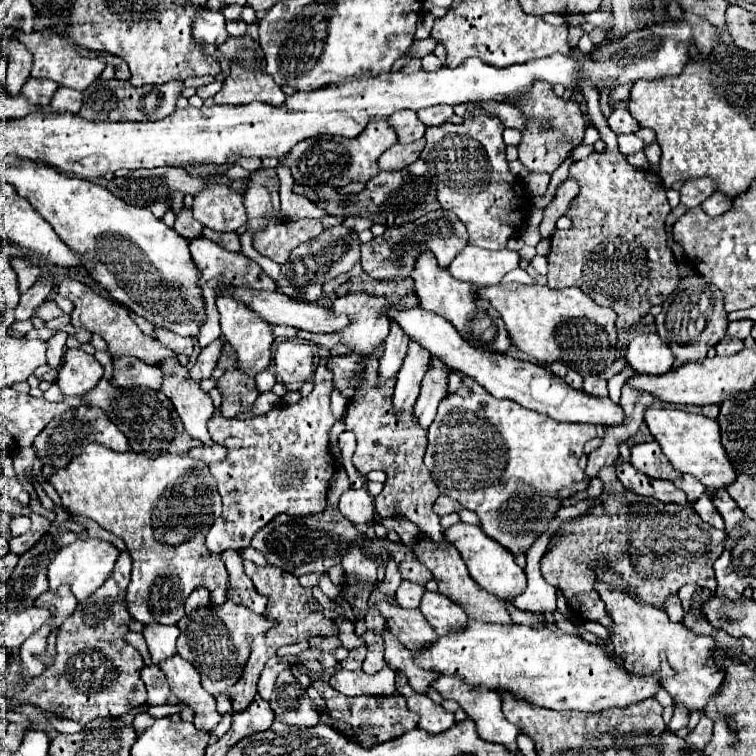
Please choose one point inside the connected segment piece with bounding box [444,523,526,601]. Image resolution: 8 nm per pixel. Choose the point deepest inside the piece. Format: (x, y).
(491, 566)

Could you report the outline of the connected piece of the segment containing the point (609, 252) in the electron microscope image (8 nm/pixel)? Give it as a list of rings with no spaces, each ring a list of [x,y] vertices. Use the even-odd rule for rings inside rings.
[[[596,89],[584,91],[584,101],[588,107],[588,115],[594,127],[600,133],[600,139],[606,143],[602,153],[592,153],[590,157],[572,163],[570,179],[578,181],[580,193],[574,197],[566,217],[572,221],[572,227],[566,231],[556,229],[550,237],[550,253],[548,253],[548,287],[550,289],[564,289],[564,287],[578,287],[588,293],[594,303],[602,307],[610,307],[618,313],[618,317],[636,317],[636,323],[648,315],[652,305],[662,305],[664,299],[676,289],[676,259],[666,245],[666,231],[664,221],[670,213],[666,187],[660,175],[644,169],[634,169],[624,155],[620,155],[616,147],[618,135],[610,131],[606,117],[600,111],[600,93]]]

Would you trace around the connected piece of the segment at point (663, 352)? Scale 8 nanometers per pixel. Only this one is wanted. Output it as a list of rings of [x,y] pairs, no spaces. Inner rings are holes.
[[[642,333],[628,343],[626,363],[638,375],[664,375],[672,369],[674,355],[656,333]]]

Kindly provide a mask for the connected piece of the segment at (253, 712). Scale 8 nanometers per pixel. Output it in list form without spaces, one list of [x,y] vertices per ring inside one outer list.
[[[256,695],[254,703],[240,713],[232,715],[232,729],[226,733],[228,735],[228,745],[232,747],[236,741],[240,741],[246,735],[254,735],[260,731],[266,731],[274,721],[274,713],[266,701]]]

